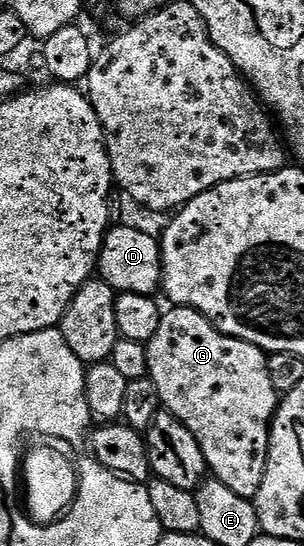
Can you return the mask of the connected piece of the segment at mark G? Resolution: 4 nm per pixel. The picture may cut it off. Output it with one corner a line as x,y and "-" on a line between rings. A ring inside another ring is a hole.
173,307
171,311
172,312
165,311
163,315
161,315
158,334
154,334
154,338
147,343
148,376
154,382
154,386
158,386
161,405
163,405
171,416
178,418
178,422
182,422
182,426
186,426
186,430
190,430
190,434
194,434
194,438
198,438
198,446
202,446
202,454
208,463
209,473
211,473
215,479
220,480
222,486
230,486
230,490
234,490
234,494
238,494
247,500
255,501
258,490
266,478
268,451
270,450
270,438
272,437
272,420
276,417
276,409
278,407
276,384
272,381
271,370
268,369
269,357
266,355
263,348
254,346
245,340
228,336
224,332
219,332
201,312
195,312
193,308

